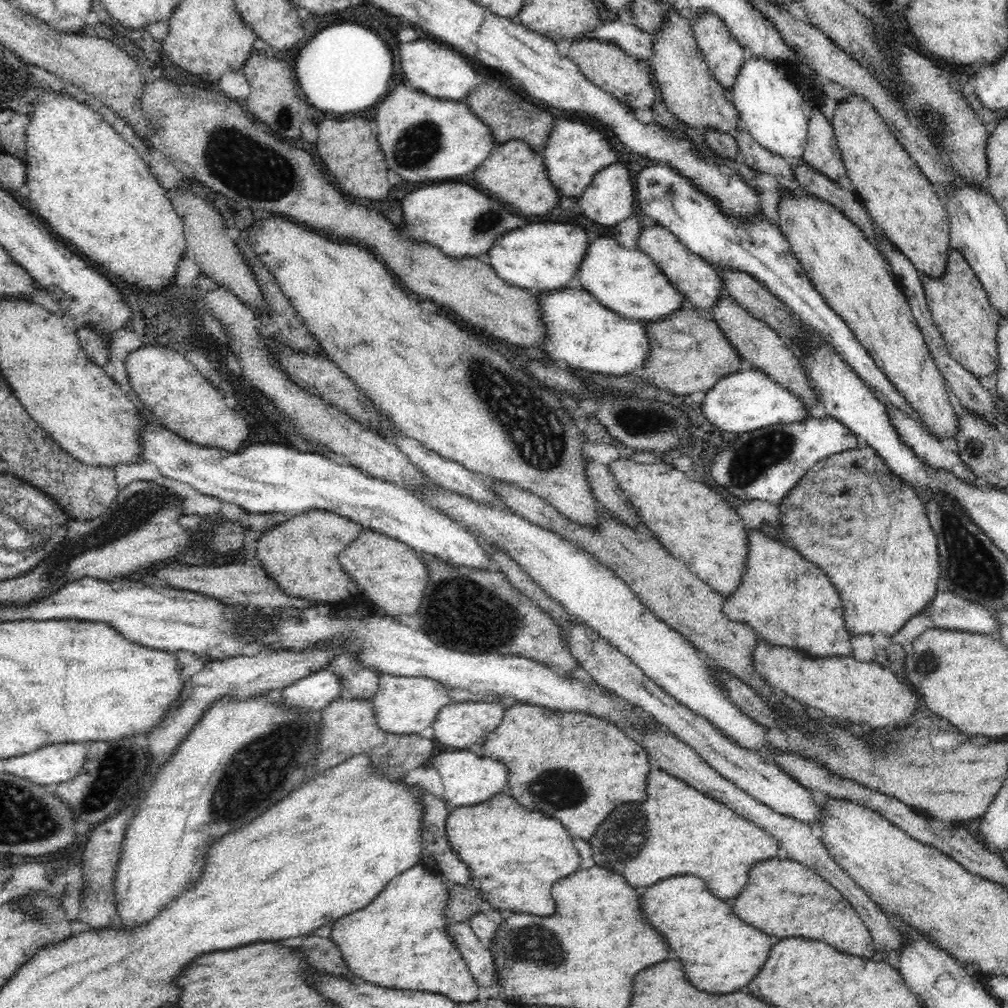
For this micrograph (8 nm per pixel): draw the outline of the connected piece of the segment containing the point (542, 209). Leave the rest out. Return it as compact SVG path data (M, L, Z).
M510 140L502 146L498 146L480 168L474 170L476 182L486 188L496 192L496 196L508 204L512 204L520 214L548 214L552 208L556 208L560 196L556 188L552 188L552 182L548 180L544 168L544 160L540 160L540 154L532 152L522 140Z

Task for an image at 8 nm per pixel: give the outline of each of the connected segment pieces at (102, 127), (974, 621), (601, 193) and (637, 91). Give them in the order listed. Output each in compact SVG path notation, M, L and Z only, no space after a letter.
M54 92L54 94L40 94L36 98L38 106L34 108L34 114L30 116L30 122L27 122L24 128L25 134L25 184L30 190L28 200L36 216L42 216L45 224L51 229L60 240L67 240L71 248L76 249L92 260L94 264L99 264L108 276L116 278L118 282L126 282L128 286L136 286L140 290L150 290L154 292L162 291L172 284L178 273L178 261L184 257L185 234L182 217L172 206L171 200L168 200L165 188L159 183L154 173L147 165L147 161L140 155L138 150L109 122L103 118L103 115L92 105L82 104L76 98L68 96L66 92Z
M936 591L932 604L923 610L931 618L932 628L963 629L964 632L992 634L1000 640L995 620L983 606L950 591Z
M610 164L596 173L592 184L580 196L582 198L580 206L582 206L584 214L588 218L596 220L598 224L614 226L614 224L618 224L622 220L638 214L635 194L634 182L632 182L632 176L630 176L628 168L624 164Z
M582 38L578 41L572 41L568 52L566 54L570 60L573 60L580 72L592 84L610 93L616 97L616 100L623 101L628 104L631 110L640 112L640 120L653 120L654 110L650 108L654 106L654 98L658 92L658 87L654 83L654 78L651 73L646 71L645 63L638 60L634 56L630 56L624 52L620 47L609 43L608 41L601 41L598 39Z

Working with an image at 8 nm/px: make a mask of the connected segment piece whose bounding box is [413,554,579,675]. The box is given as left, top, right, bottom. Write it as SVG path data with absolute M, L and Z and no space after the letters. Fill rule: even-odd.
M422 554L421 558L426 563L429 578L421 608L415 612L413 621L417 625L415 628L422 629L439 645L460 652L472 652L472 654L498 652L498 654L521 656L552 667L565 675L572 669L578 668L576 657L561 640L561 626L558 620L529 596L522 594L502 571L490 572L488 569L452 565L432 555Z

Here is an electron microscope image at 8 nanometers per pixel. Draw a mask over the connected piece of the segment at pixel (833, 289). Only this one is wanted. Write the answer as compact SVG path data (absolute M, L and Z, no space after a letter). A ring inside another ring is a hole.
M794 160L794 176L799 185L806 192L811 192L812 196L808 200L798 196L786 196L777 205L776 222L787 238L792 254L799 260L804 273L811 278L812 285L816 286L816 291L830 309L843 317L860 345L874 357L875 363L890 377L895 388L907 397L915 410L919 410L924 421L922 426L940 441L946 438L955 439L958 434L958 416L946 392L944 378L931 357L907 297L890 274L890 263L876 245L878 228L868 216L861 200L855 192L844 189L837 182L814 170L805 160Z

